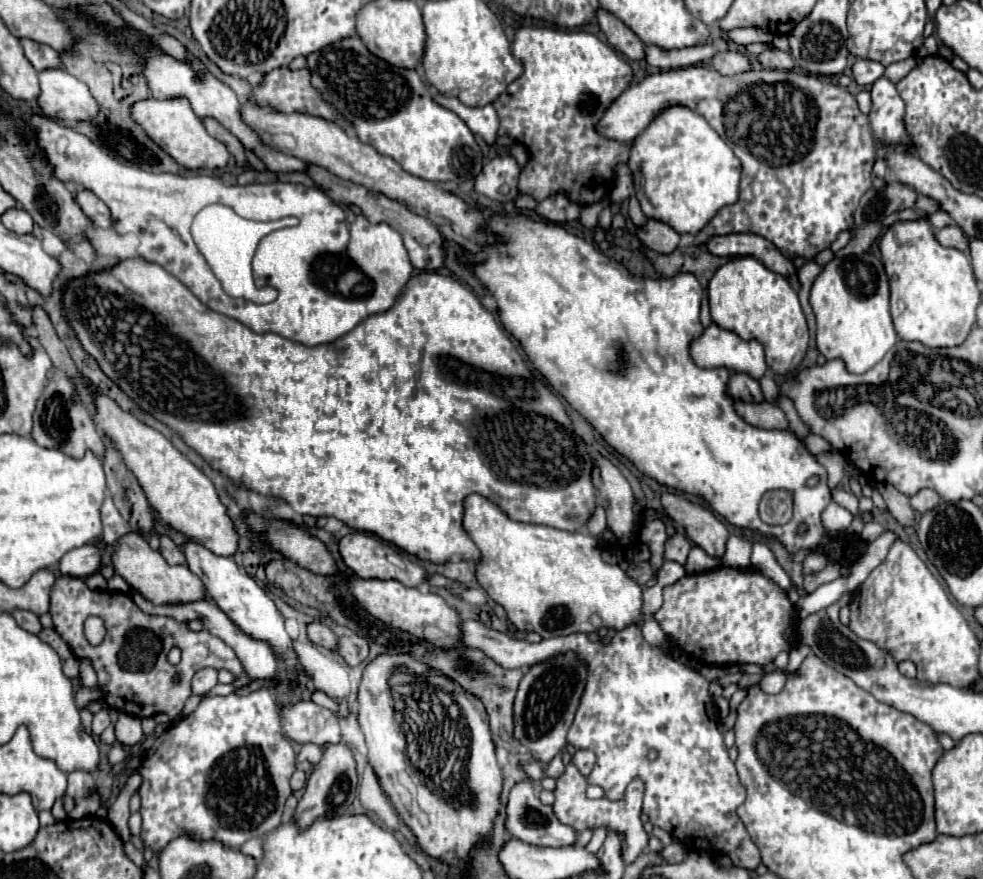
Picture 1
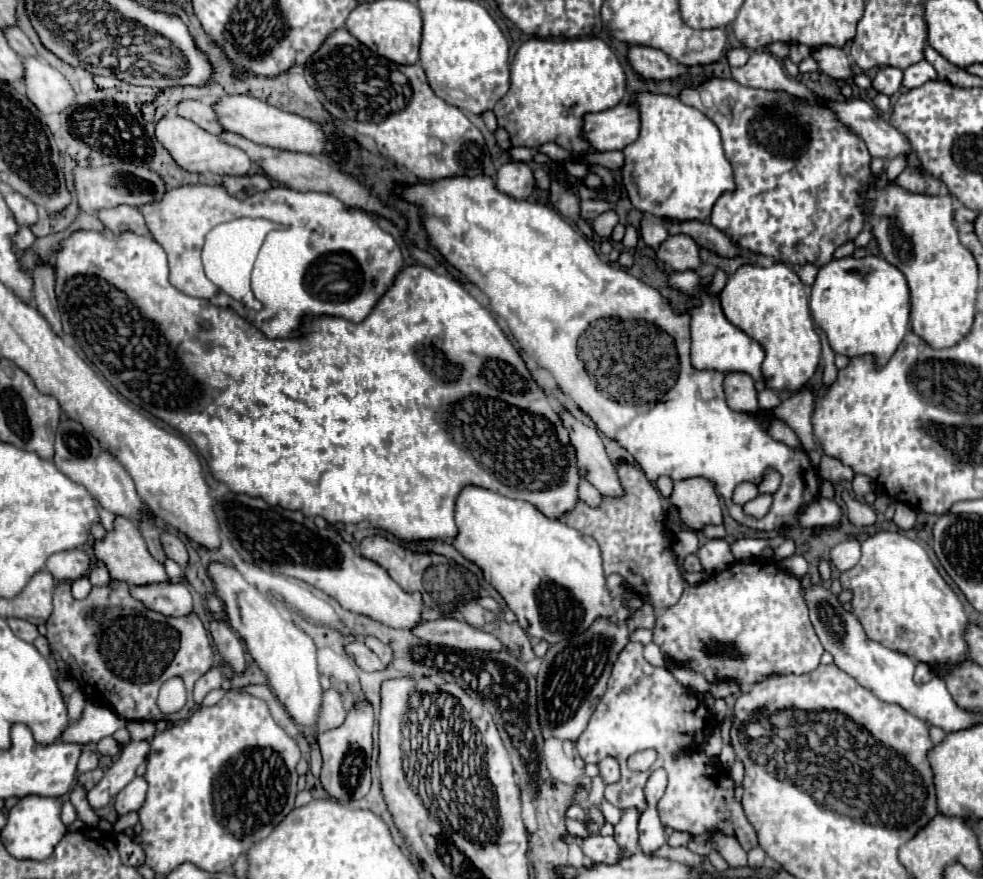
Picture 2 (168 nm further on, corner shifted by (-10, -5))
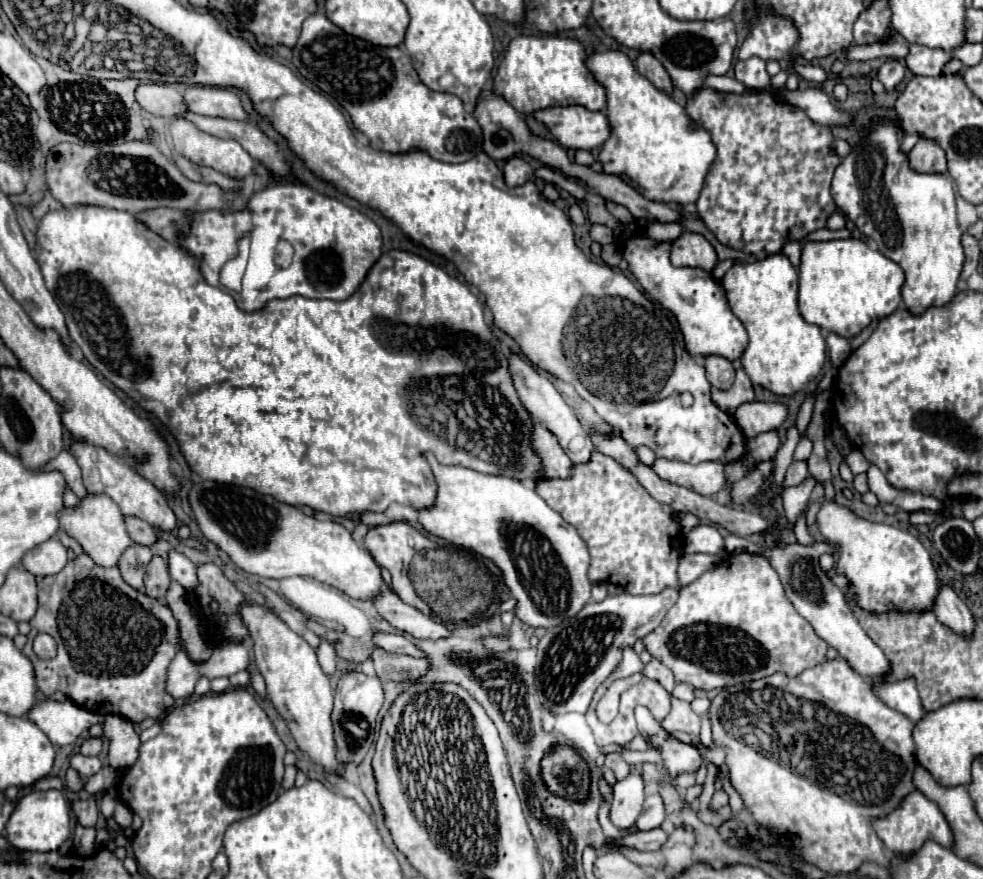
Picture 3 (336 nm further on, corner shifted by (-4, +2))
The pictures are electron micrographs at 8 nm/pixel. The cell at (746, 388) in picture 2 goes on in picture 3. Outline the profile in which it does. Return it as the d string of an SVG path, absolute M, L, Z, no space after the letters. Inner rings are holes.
M708 355L704 359L704 369L706 369L706 377L708 377L712 387L728 389L734 381L734 367L726 357Z

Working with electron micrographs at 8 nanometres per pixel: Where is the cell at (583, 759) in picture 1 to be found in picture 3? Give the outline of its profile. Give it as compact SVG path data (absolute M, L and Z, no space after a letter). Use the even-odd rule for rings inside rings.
M608 753L606 755L606 763L604 763L608 769L612 769L616 773L618 779L624 779L628 773L630 773L630 765L622 759L620 753Z

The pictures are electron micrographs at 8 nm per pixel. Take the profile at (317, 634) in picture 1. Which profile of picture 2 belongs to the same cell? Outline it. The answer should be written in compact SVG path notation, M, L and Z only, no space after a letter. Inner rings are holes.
M358 640L346 644L344 650L346 650L348 656L352 656L352 660L354 660L362 670L372 672L372 670L384 670L384 668L386 668L386 666L378 660L378 656L374 656L374 652L370 652L370 650L368 650L362 642L358 642Z

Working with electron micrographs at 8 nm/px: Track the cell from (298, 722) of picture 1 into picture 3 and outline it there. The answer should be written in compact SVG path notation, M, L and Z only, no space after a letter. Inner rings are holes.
M322 639L320 645L318 645L318 649L316 649L316 655L318 655L318 661L320 661L324 673L326 675L332 675L334 669L336 669L336 663L334 663L334 657L336 657L334 647L326 639Z

